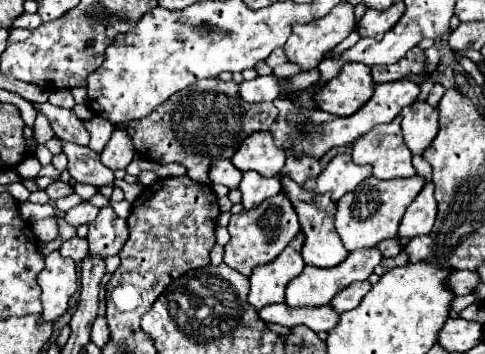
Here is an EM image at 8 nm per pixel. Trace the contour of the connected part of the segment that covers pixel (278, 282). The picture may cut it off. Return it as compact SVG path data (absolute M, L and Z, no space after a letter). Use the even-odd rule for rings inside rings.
M300 233L290 245L268 265L260 265L250 275L250 295L248 301L260 311L270 303L284 303L284 291L290 279L302 273L306 263L302 261L300 249L304 245L304 235Z

